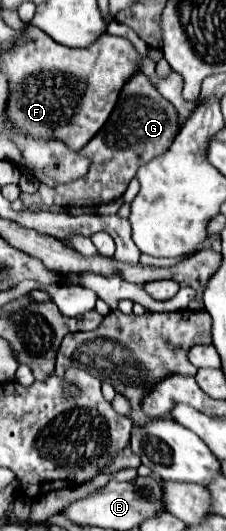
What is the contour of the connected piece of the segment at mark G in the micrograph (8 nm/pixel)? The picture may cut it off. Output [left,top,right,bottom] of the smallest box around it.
[55,74,179,206]

